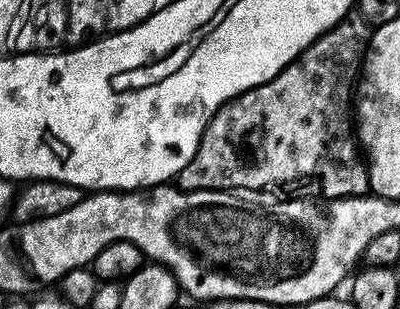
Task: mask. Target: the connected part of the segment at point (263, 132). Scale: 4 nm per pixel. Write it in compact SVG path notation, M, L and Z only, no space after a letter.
M346 16L323 36L319 36L279 76L267 84L259 84L226 106L221 106L207 124L191 164L183 168L175 182L182 190L236 190L261 192L264 186L285 186L289 178L309 178L314 174L321 181L326 199L350 198L370 193L369 172L363 154L349 141L355 138L355 90L349 81L361 73L365 52L369 48L371 27L360 16Z

